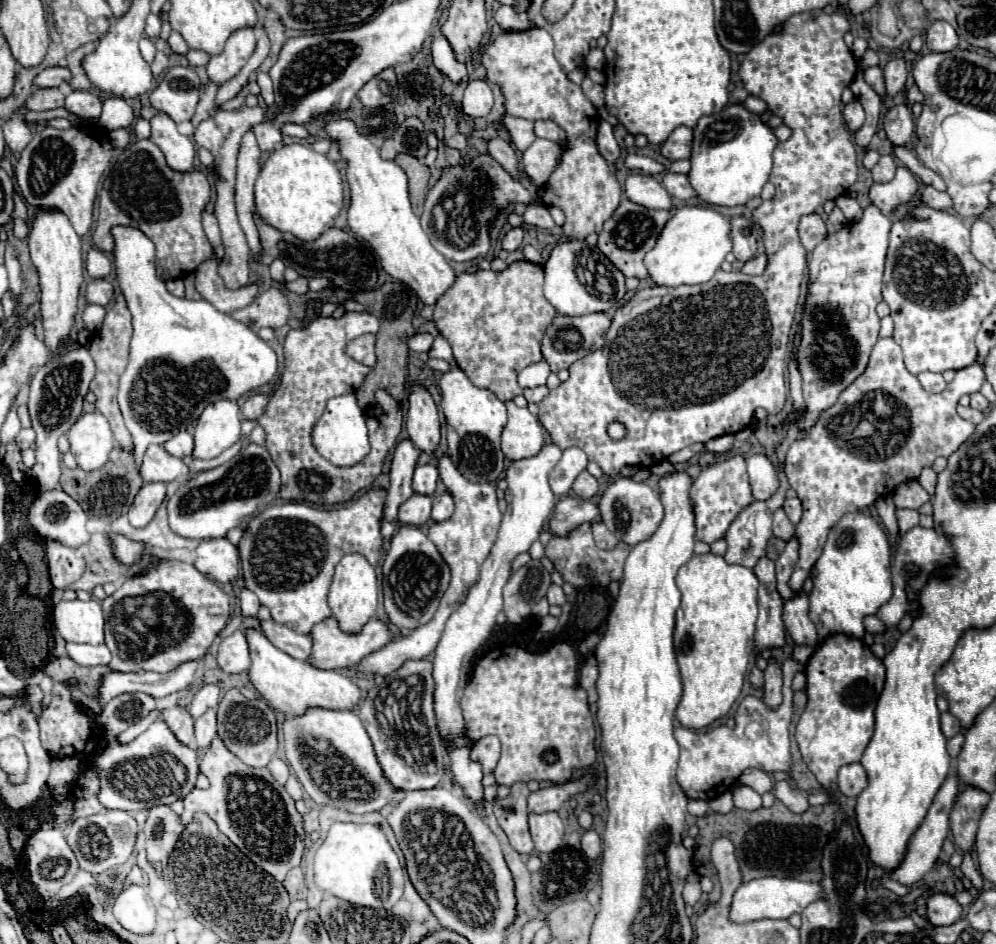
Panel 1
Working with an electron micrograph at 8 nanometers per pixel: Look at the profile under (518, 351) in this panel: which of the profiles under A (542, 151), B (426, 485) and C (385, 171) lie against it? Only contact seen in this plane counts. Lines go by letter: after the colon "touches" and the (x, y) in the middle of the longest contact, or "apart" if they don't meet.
A: apart
B: apart
C: touches (446, 291)

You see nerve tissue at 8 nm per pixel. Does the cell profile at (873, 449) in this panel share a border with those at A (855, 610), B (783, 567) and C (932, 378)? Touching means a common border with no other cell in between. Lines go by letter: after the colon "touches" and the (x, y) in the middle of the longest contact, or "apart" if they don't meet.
A: touches (827, 536)
B: touches (796, 565)
C: touches (926, 389)

